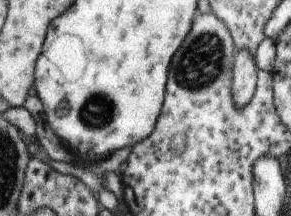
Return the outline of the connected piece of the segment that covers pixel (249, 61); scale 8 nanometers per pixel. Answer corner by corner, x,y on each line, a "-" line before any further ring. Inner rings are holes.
244,49
236,51
232,62
230,93
235,108
242,109
249,104
256,87
258,69
253,57

